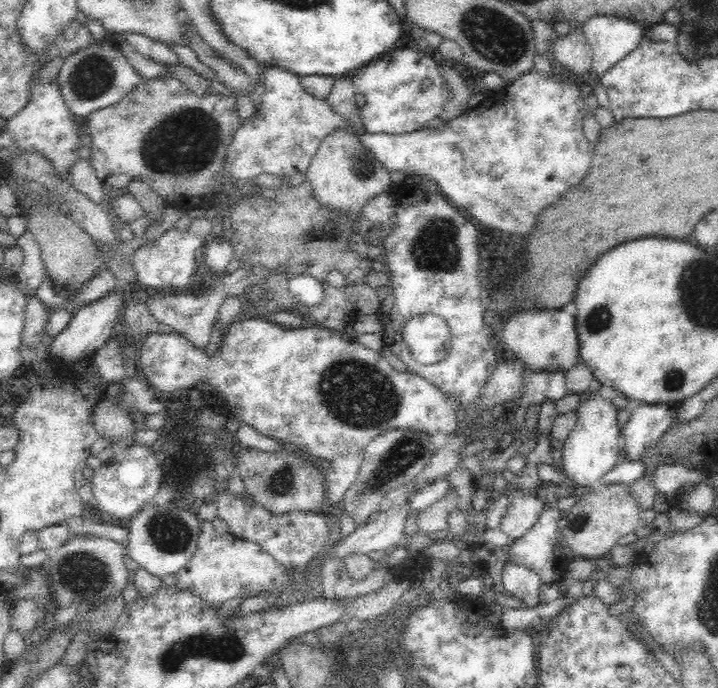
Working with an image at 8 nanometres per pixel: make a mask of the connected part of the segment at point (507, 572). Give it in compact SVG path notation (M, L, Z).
M506 562L501 574L505 594L521 599L528 607L535 607L539 604L538 591L540 578L528 567L515 565L512 562Z

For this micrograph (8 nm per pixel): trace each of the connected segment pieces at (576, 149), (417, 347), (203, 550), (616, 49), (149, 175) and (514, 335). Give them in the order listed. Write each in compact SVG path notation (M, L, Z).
M535 70L528 72L527 75L516 79L514 83L510 83L504 87L506 98L504 102L498 102L496 96L490 96L488 100L481 102L476 108L469 108L464 114L449 120L440 127L424 128L411 133L389 135L386 133L370 134L364 132L358 135L359 139L363 141L363 145L371 150L376 158L390 171L403 171L408 174L417 174L428 177L434 180L439 186L440 192L451 200L458 208L464 211L470 218L477 223L480 222L482 226L488 228L496 228L502 232L510 232L510 234L524 234L528 232L528 228L532 228L536 216L540 210L544 210L548 204L554 204L572 184L578 184L584 176L584 172L588 170L588 164L592 160L592 152L590 152L590 144L586 140L586 136L582 134L582 120L584 115L591 109L592 102L587 95L587 92L573 84L566 84L566 82L554 80L548 75L538 74Z
M418 315L404 326L403 338L417 363L445 362L452 348L453 335L438 315Z
M209 520L202 522L196 550L184 565L175 575L177 586L198 592L208 604L221 605L226 600L237 597L245 599L264 590L278 592L288 580L286 568L258 543L234 536L229 531L220 534Z
M594 15L583 23L583 33L587 41L592 45L593 65L586 73L587 76L602 77L613 64L622 60L627 54L630 54L640 41L644 38L647 30L646 25L636 20L620 16Z
M154 78L137 84L120 102L95 110L79 119L84 133L92 138L90 161L96 176L102 181L108 195L124 194L132 181L148 183L166 202L178 202L180 208L192 208L208 202L217 192L212 176L220 172L224 154L232 134L241 125L236 101L214 93L199 97L176 78Z
M575 302L563 308L546 312L520 312L512 315L507 322L502 322L502 346L507 355L516 358L528 371L552 370L566 372L576 364L582 363L580 356L580 340L576 325L577 307Z

